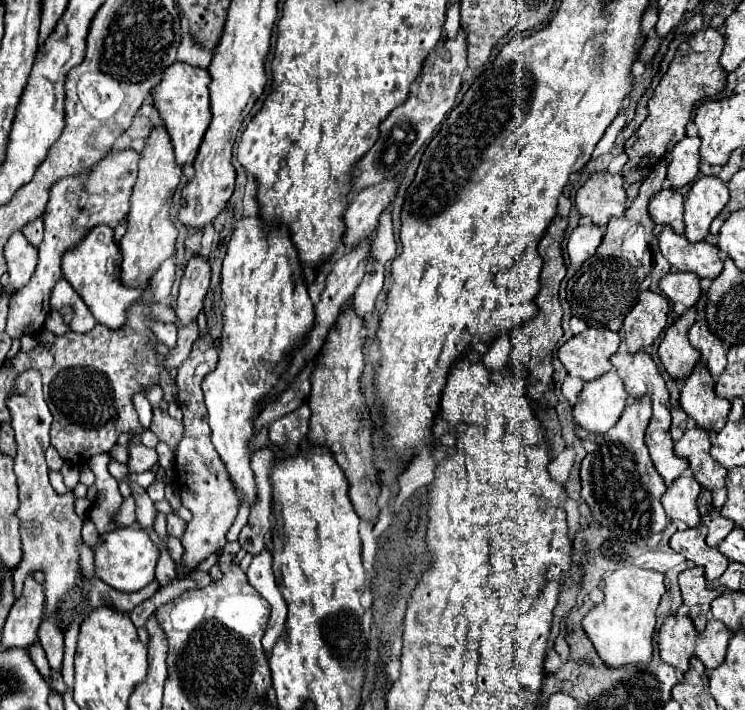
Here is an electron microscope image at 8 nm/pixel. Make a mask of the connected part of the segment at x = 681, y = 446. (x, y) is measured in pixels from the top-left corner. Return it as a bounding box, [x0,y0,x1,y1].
[675,427,727,511]

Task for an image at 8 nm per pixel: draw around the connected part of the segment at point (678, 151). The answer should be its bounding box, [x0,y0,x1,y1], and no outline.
[667,137,699,187]

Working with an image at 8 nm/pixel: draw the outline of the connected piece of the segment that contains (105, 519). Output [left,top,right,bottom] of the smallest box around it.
[89,453,123,535]

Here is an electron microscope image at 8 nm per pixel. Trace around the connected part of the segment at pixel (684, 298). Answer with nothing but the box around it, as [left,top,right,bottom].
[659,273,701,317]

